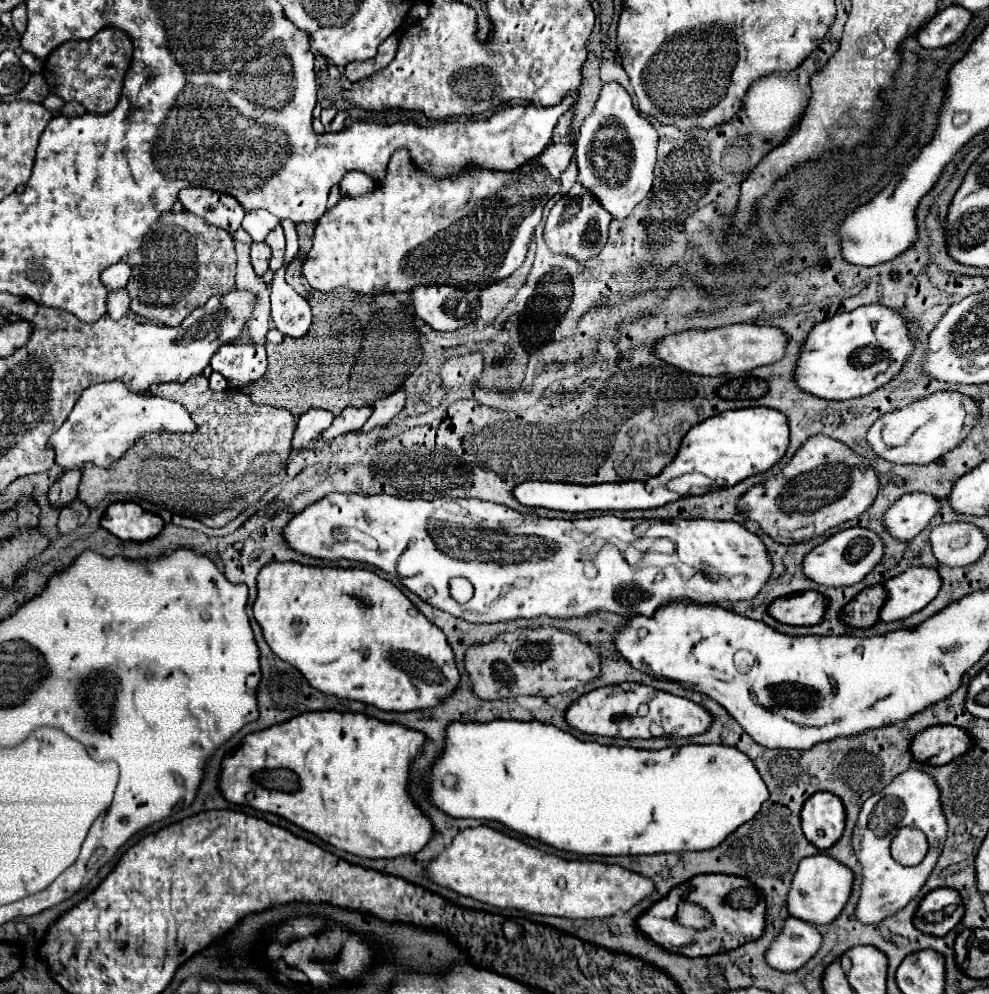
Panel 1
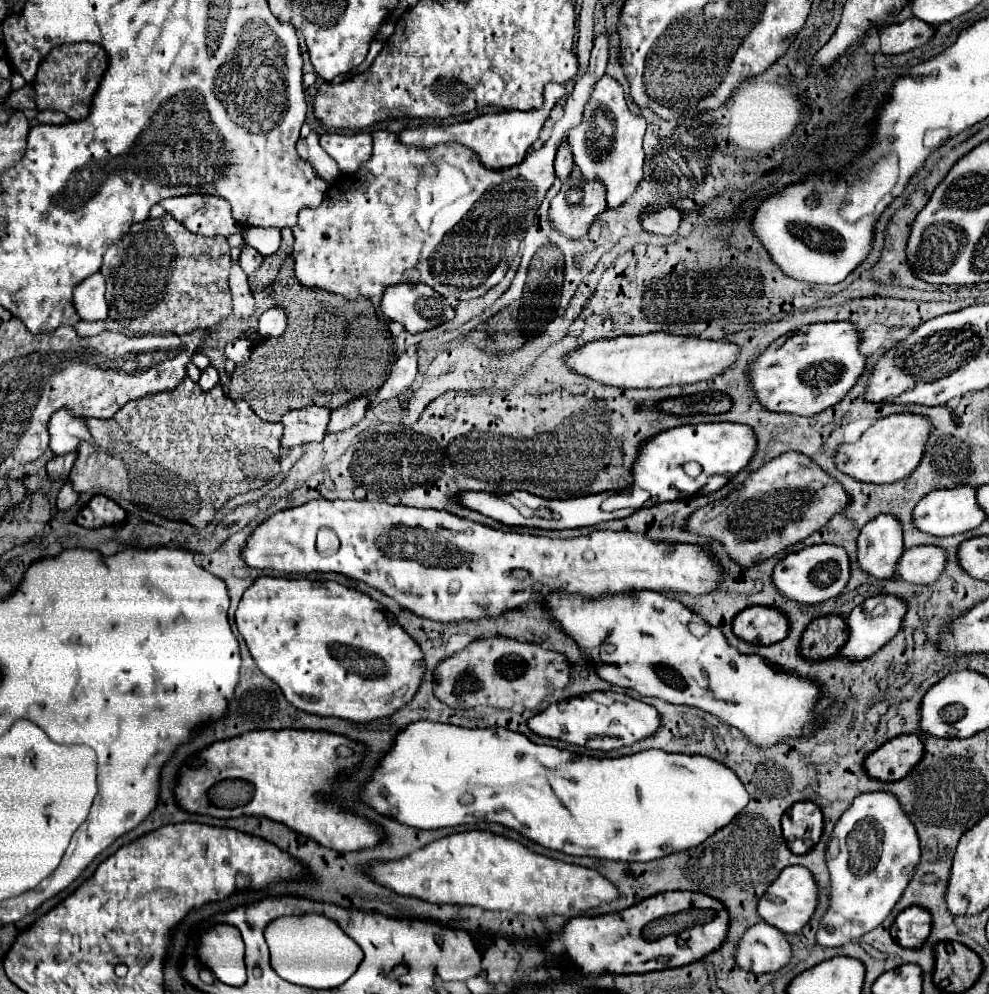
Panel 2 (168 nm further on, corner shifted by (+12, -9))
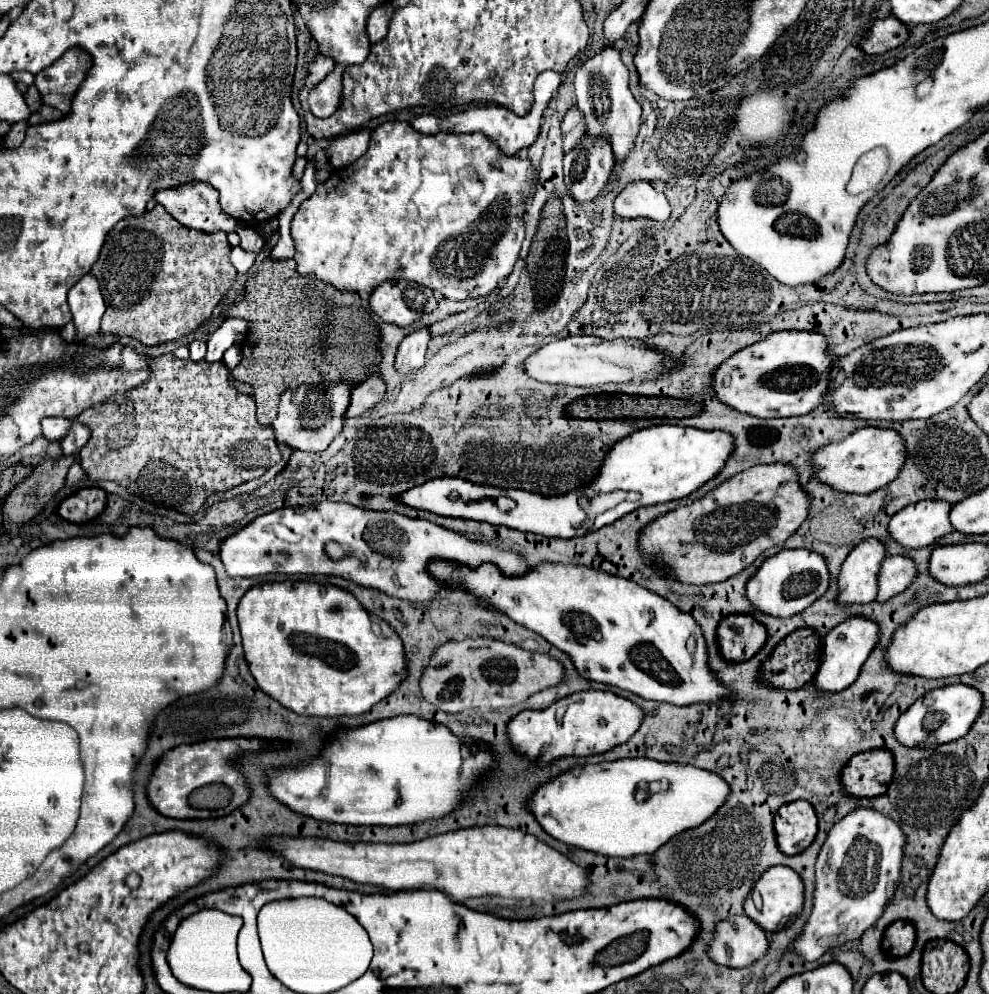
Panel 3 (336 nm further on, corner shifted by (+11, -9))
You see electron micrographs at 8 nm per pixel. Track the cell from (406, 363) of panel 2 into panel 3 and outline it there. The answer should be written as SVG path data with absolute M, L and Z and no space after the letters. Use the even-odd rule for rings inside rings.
M421 326L419 330L413 330L399 346L395 368L399 372L405 372L405 374L421 368L425 364L425 350L427 350L429 340L431 340L431 334L429 334L427 326Z

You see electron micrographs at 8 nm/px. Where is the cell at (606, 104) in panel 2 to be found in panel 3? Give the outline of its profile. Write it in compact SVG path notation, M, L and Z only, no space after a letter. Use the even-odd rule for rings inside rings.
M607 46L581 62L575 72L575 94L587 122L587 132L609 136L615 160L621 162L629 148L633 148L633 136L637 136L637 126L641 124L641 106L629 90L629 70L615 46Z

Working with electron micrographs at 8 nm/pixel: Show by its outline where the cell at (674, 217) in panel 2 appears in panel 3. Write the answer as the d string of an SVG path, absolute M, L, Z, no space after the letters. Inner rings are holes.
M629 182L613 200L617 216L625 218L651 218L657 222L667 222L671 206L665 194L649 182Z

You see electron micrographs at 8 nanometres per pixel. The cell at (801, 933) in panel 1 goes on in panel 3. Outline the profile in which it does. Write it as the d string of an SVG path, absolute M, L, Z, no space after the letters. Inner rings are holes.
M739 914L739 916L729 916L729 920L721 920L715 924L713 940L707 946L707 954L715 964L729 968L745 968L753 964L757 958L761 958L767 952L767 948L769 948L769 940L765 936L765 930L757 928L753 920Z

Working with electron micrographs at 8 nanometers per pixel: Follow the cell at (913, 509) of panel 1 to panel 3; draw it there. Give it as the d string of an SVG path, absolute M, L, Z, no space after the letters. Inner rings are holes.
M865 540L845 558L837 584L837 602L841 606L869 604L877 596L877 566L885 558L885 546L877 540Z

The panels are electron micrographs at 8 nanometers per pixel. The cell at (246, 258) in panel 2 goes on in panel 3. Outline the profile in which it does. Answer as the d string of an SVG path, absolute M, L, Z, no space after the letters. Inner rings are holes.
M237 222L235 232L241 238L241 248L247 252L261 252L263 248L263 238L257 234L257 230L253 226L247 226L243 222Z

